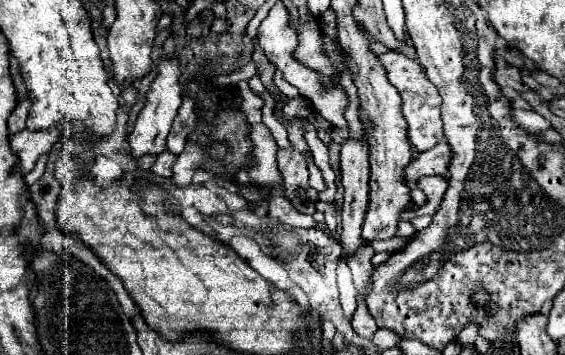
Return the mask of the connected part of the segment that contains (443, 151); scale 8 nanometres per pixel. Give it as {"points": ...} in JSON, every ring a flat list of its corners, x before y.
{"points":[[440,142,434,148,422,152,420,158,412,160,404,168,404,180,408,186,412,186,418,182,420,176,430,176,430,174,444,176,448,172,448,162,450,162,450,146,446,142]]}

